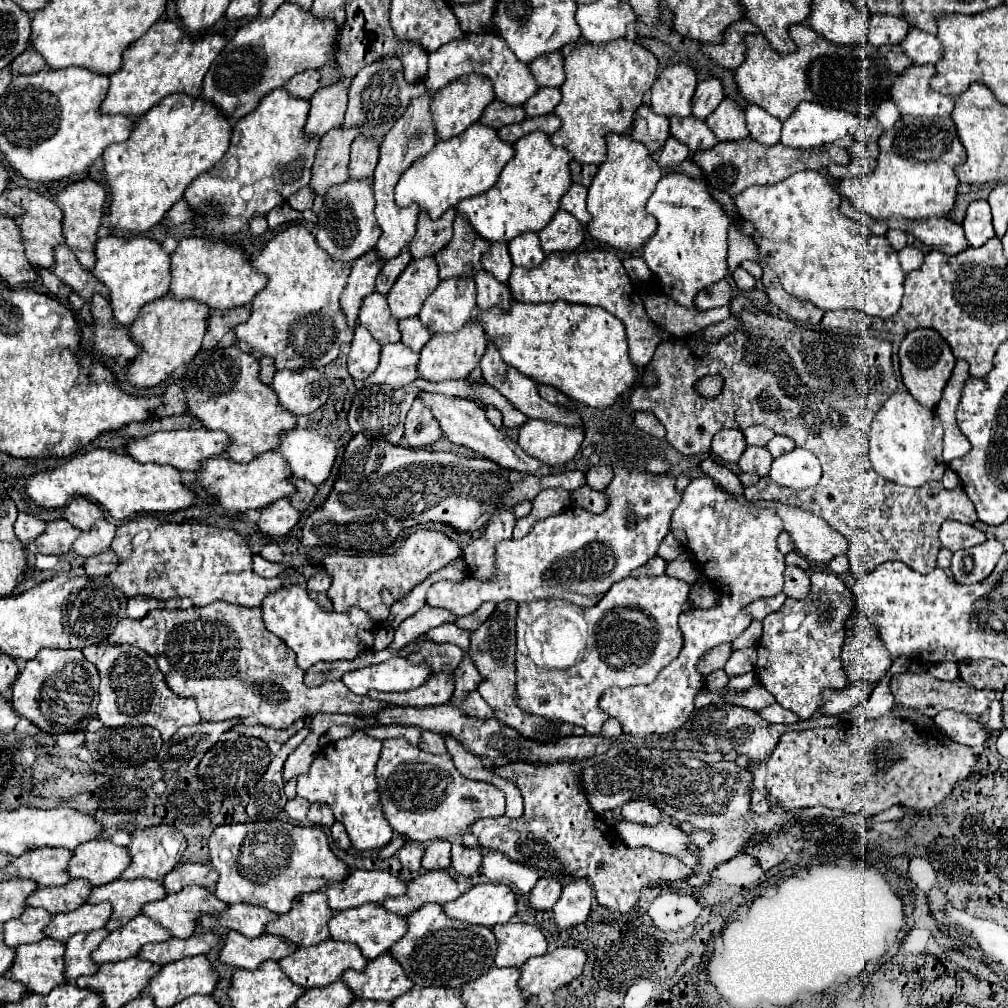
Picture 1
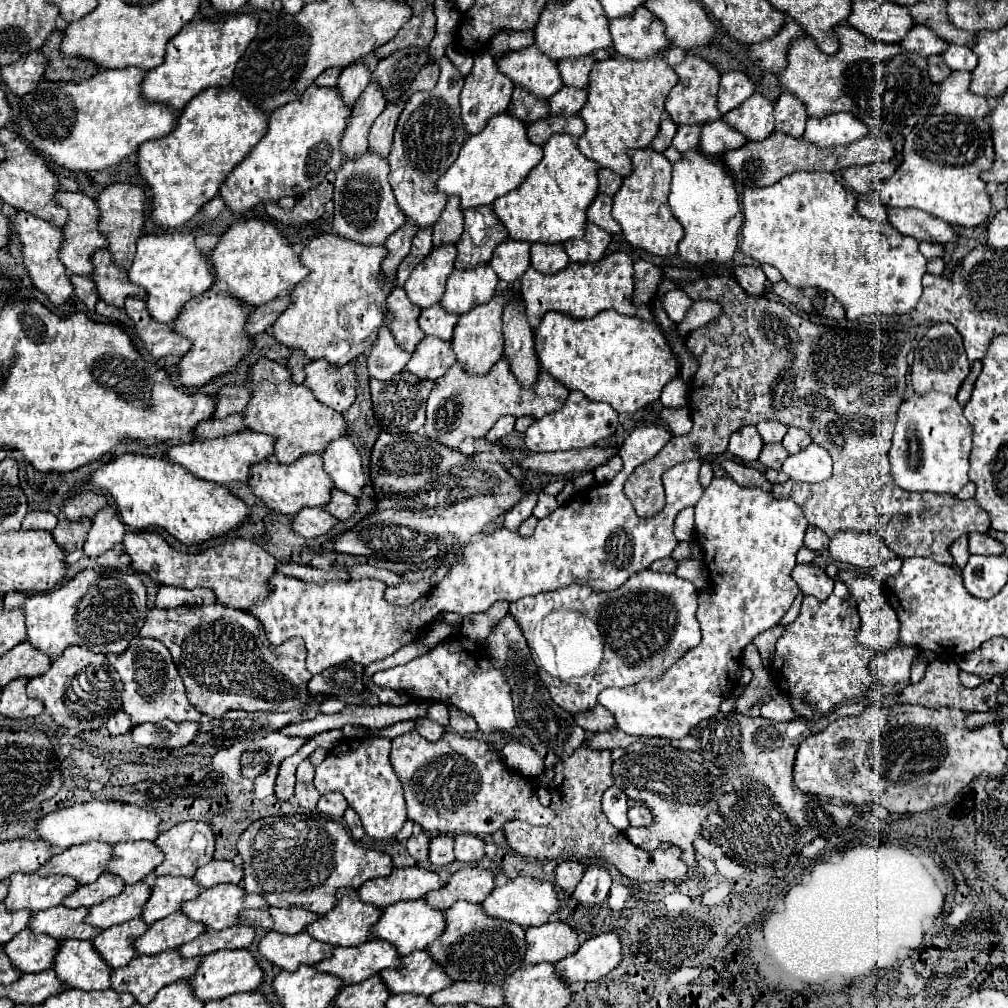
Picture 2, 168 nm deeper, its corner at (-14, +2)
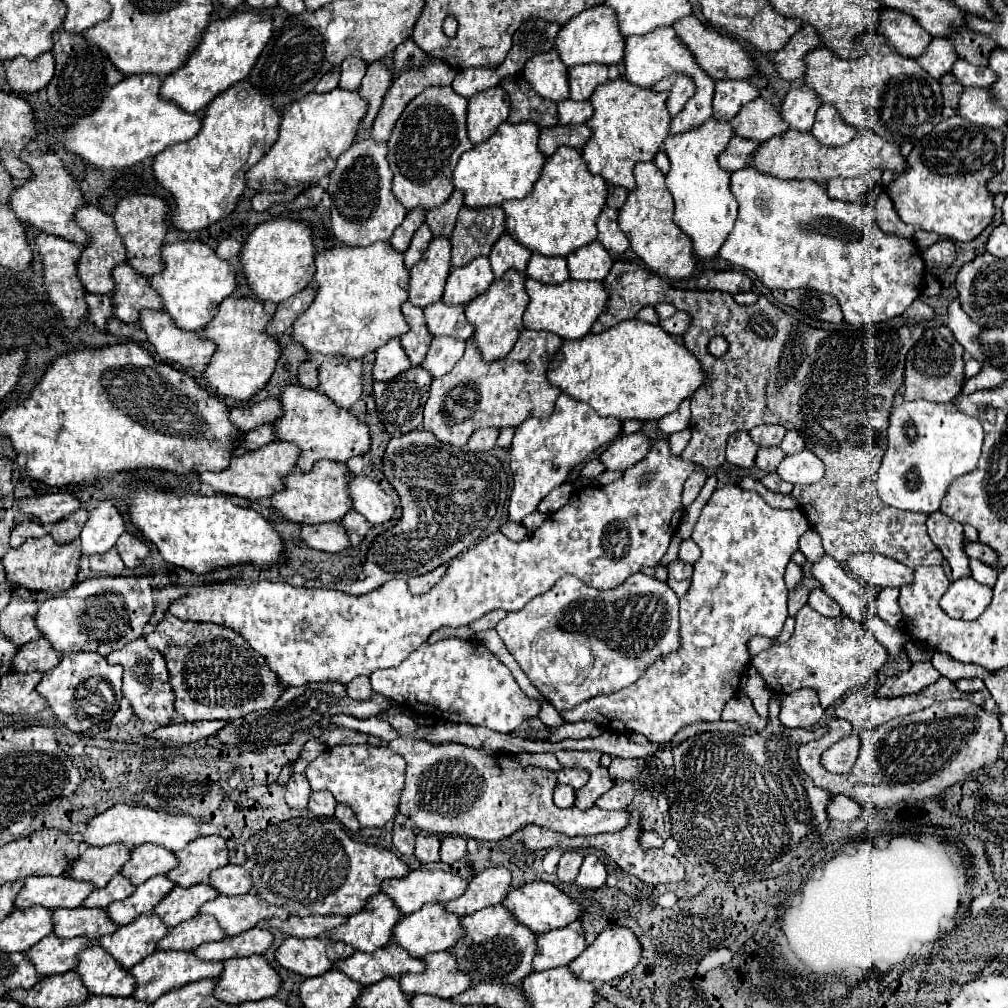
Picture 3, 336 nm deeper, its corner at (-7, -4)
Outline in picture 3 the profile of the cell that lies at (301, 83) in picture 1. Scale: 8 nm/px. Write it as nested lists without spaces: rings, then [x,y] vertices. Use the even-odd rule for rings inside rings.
[[[335,66],[335,70],[329,70],[315,86],[315,92],[331,92],[333,88],[339,86],[339,66]]]

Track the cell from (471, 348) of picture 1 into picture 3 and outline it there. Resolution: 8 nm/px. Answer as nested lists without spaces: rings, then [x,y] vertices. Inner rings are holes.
[[[507,270],[503,274],[503,278],[495,280],[489,286],[487,292],[483,292],[481,296],[477,296],[475,300],[471,300],[465,306],[467,320],[477,328],[473,340],[481,348],[481,354],[487,362],[505,358],[513,350],[513,344],[517,342],[519,332],[523,330],[523,312],[529,302],[529,296],[525,292],[525,280],[527,280],[527,276],[523,272]]]

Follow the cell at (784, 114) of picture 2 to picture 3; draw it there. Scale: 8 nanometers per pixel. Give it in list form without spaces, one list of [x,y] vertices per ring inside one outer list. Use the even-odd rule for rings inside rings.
[[[801,82],[787,92],[781,106],[781,116],[793,130],[811,130],[819,106],[821,102],[817,92],[811,90],[805,82]]]

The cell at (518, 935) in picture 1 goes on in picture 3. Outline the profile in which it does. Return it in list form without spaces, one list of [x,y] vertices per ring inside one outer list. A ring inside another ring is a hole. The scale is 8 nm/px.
[[[571,926],[541,934],[537,944],[539,944],[539,948],[533,958],[533,968],[537,972],[547,970],[547,968],[567,966],[587,948],[583,932],[573,930]]]

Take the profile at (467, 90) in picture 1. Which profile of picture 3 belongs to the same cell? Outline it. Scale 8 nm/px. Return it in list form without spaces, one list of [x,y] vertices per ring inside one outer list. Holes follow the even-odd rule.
[[[495,86],[489,90],[483,90],[475,94],[469,100],[469,110],[467,110],[467,130],[469,130],[469,140],[473,144],[481,144],[489,138],[499,124],[503,124],[509,116],[509,102],[505,96],[505,90]]]

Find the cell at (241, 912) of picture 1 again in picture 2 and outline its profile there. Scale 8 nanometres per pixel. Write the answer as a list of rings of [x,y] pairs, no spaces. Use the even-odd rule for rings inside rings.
[[[268,908],[268,916],[260,920],[260,926],[266,930],[274,930],[280,934],[298,934],[310,922],[314,922],[318,914],[308,912],[304,908]]]

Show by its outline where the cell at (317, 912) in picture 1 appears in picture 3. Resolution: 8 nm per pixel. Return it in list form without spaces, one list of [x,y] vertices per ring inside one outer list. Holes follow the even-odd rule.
[[[381,892],[373,896],[361,912],[349,916],[345,924],[337,926],[327,936],[351,944],[357,952],[375,952],[393,940],[393,928],[399,918],[403,918],[401,910]]]

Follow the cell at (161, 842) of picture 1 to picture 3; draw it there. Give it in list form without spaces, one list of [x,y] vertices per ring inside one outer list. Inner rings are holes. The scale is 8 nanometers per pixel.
[[[201,836],[175,852],[175,856],[179,858],[179,866],[167,876],[183,888],[207,882],[213,870],[229,864],[229,850],[221,836]]]

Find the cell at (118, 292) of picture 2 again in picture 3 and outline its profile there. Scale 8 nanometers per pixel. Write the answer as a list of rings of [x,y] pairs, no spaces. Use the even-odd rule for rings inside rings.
[[[121,264],[113,270],[115,280],[115,316],[127,324],[137,324],[143,308],[161,310],[163,302],[155,288],[151,288],[149,278],[139,274],[129,264]]]

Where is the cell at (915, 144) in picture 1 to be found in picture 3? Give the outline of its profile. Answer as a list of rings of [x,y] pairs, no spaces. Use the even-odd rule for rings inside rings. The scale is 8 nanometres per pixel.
[[[953,116],[921,138],[907,162],[909,168],[887,186],[903,222],[957,242],[971,242],[991,224],[995,206],[987,182],[1003,170],[1001,130],[975,126]]]

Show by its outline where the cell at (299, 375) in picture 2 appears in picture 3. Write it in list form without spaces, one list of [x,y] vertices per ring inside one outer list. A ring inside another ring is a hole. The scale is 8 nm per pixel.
[[[307,360],[299,366],[299,384],[303,388],[317,388],[319,386],[319,362],[317,360]]]

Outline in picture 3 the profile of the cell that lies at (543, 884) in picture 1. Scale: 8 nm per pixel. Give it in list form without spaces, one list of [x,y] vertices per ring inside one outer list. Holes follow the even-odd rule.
[[[565,852],[559,860],[559,870],[557,870],[557,876],[561,882],[573,882],[579,868],[581,868],[581,862],[583,862],[583,856],[579,852]]]

